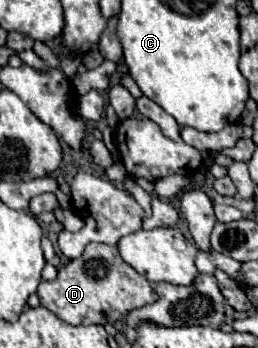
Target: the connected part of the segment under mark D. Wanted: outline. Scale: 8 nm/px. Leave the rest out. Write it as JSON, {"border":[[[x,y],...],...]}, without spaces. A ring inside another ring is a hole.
{"border":[[[88,244],[82,258],[70,260],[58,268],[58,276],[52,282],[40,282],[38,286],[40,304],[52,310],[60,320],[68,324],[114,324],[122,320],[126,312],[142,308],[158,300],[152,284],[126,264],[116,246]]]}

